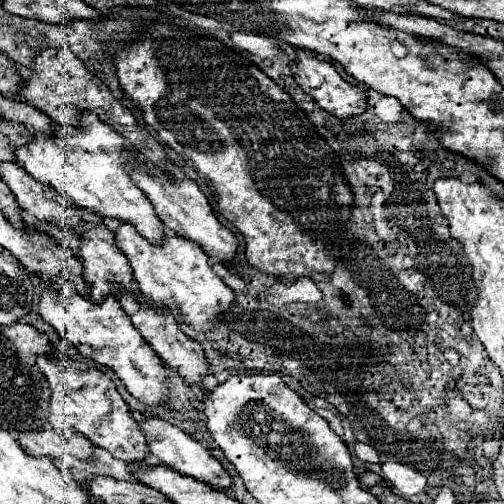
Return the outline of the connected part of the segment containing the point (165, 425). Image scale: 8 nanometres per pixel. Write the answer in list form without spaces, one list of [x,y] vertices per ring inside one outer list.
[[[146,418],[144,422],[140,422],[140,428],[144,430],[146,434],[146,440],[148,440],[148,446],[150,446],[150,452],[160,460],[164,462],[166,466],[174,468],[176,472],[184,474],[184,476],[192,476],[208,486],[212,486],[214,490],[226,490],[230,484],[232,484],[232,476],[228,474],[228,470],[210,454],[208,448],[204,448],[200,442],[196,442],[192,436],[188,436],[186,432],[182,432],[180,428],[172,426],[170,422],[166,420],[160,420],[160,418]]]

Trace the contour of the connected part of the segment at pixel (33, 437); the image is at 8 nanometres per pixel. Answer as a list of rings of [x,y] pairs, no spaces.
[[[44,428],[38,434],[24,434],[18,436],[18,442],[22,450],[34,458],[48,456],[48,458],[62,458],[62,456],[74,456],[80,460],[96,460],[92,454],[92,442],[88,442],[82,434],[76,432],[64,432],[58,434],[52,428]]]

